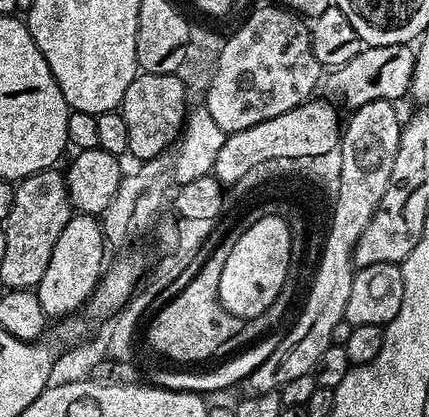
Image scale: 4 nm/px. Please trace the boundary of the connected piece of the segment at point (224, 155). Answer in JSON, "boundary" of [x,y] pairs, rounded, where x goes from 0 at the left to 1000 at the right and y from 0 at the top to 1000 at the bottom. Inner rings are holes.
{"boundary":[[[716,240],[699,254],[676,259],[636,285],[611,288],[569,314],[545,314],[524,329],[508,365],[494,417],[517,441],[543,441],[564,429],[583,403],[648,374],[699,376],[744,374],[755,365],[790,353],[797,319],[797,273],[765,240]]]}

